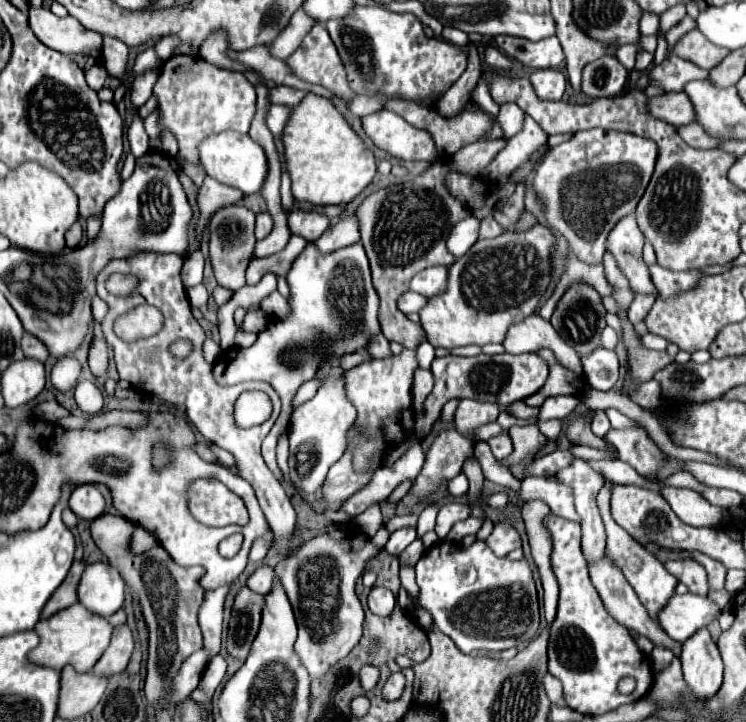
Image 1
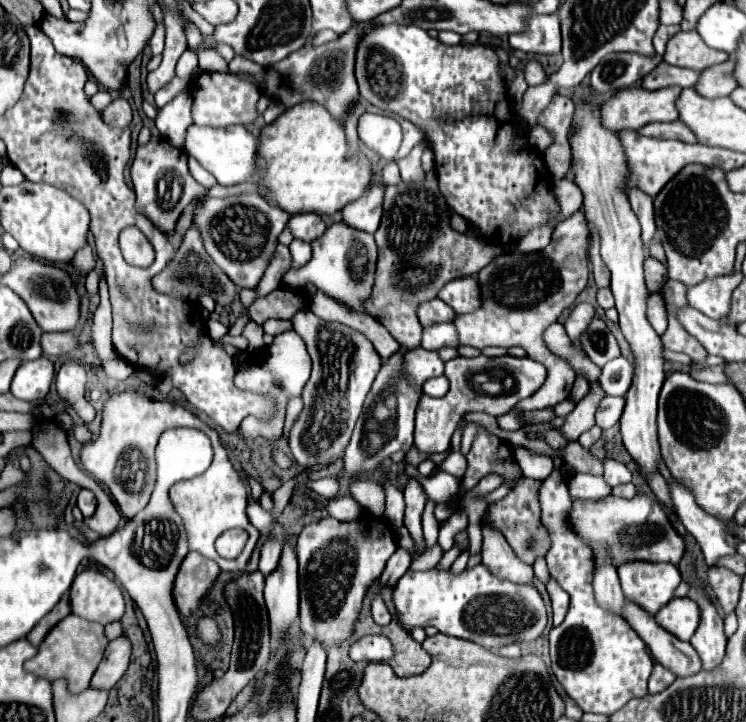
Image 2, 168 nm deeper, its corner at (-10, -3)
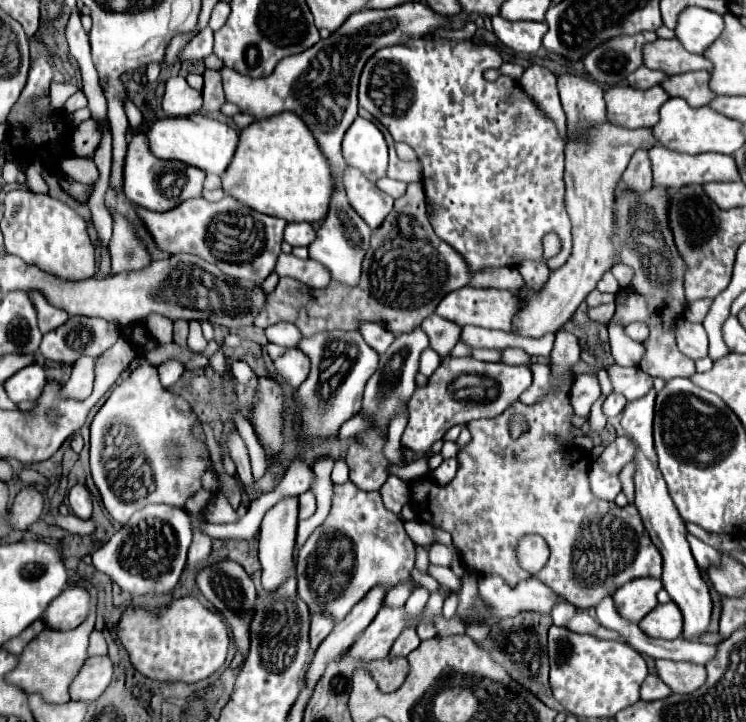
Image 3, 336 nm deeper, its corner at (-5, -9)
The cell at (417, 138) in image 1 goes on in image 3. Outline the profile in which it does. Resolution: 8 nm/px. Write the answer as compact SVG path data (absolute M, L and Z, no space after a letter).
M361 116L349 126L343 138L343 158L367 180L377 182L387 174L387 144L381 130Z

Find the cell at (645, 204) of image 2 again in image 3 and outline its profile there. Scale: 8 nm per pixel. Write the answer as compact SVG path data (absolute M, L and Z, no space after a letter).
M639 148L631 160L629 166L623 174L623 182L635 192L635 194L643 194L653 186L653 176L651 176L651 162L649 162L649 154L647 148Z

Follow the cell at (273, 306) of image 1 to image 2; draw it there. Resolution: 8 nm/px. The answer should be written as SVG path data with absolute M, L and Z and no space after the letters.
M308 308L298 310L290 322L308 346L308 354L312 358L312 376L304 388L304 410L290 432L288 446L294 460L306 470L314 466L332 466L342 458L346 444L350 442L354 424L362 414L366 394L372 388L382 360L364 334L340 322L324 322Z

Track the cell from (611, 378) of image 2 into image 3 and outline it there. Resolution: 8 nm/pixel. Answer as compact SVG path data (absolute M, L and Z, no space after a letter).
M611 366L609 378L613 382L613 388L621 394L625 394L627 400L637 400L645 396L653 388L653 378L645 374L641 368L621 368L621 366Z

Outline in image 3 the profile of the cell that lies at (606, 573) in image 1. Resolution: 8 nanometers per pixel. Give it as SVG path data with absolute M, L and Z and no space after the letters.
M657 660L659 678L677 694L691 694L699 690L705 680L707 672L703 666L693 666L691 662L673 662L673 660Z

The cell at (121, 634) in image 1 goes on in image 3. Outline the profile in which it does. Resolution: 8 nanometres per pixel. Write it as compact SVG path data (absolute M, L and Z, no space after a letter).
M107 656L87 658L69 686L69 696L71 700L93 702L103 694L111 678L113 678L113 662Z

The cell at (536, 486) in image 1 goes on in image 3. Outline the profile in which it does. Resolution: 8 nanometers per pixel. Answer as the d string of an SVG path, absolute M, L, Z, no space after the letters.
M593 464L593 468L591 468L591 490L597 498L615 500L615 496L621 492L619 474L609 474L599 464Z

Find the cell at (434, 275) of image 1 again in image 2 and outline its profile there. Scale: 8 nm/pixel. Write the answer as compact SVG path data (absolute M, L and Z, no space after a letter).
M462 276L446 282L438 292L438 298L454 308L456 314L472 312L478 308L478 282L474 276Z

